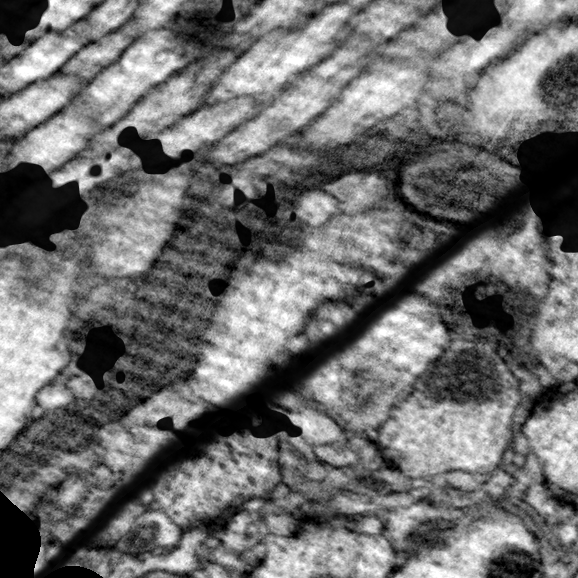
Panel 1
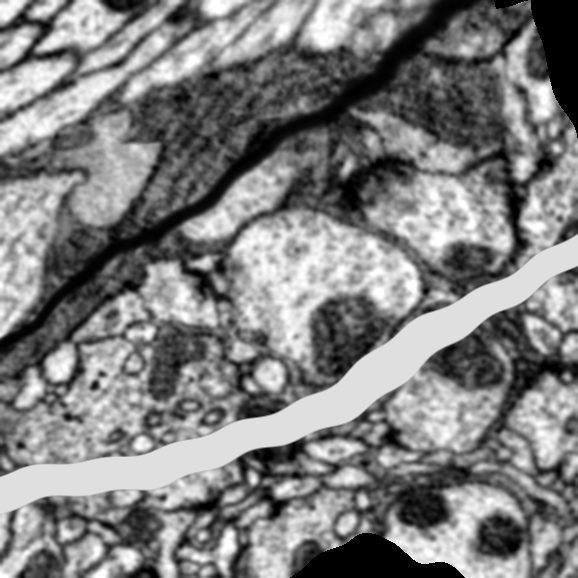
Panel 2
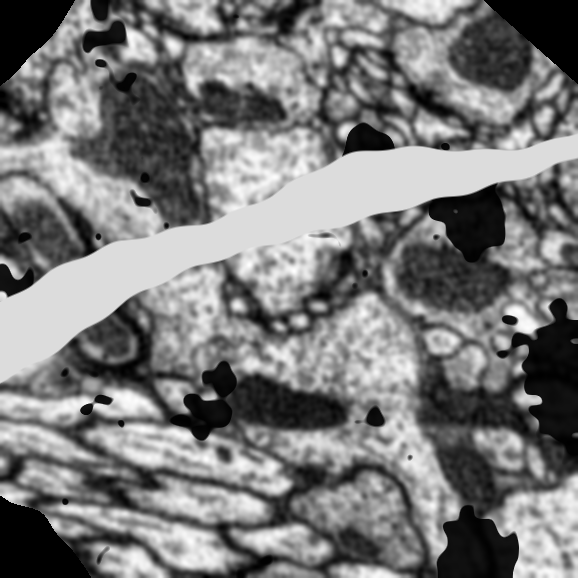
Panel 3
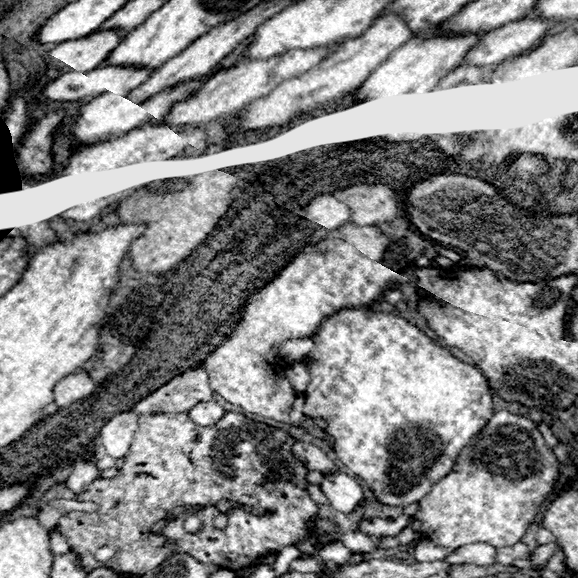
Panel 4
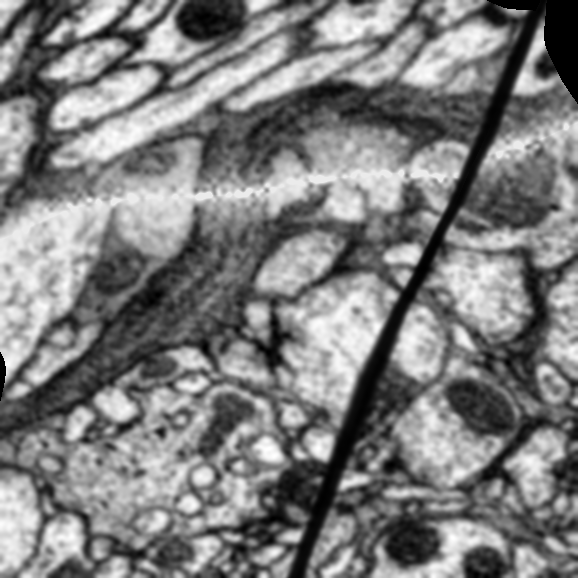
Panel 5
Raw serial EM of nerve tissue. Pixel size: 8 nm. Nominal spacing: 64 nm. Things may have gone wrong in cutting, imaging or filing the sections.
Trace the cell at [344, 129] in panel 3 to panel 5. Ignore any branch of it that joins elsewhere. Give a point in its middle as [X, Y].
[324, 446]

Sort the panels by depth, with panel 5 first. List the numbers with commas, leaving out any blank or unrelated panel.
5, 2, 4, 1, 3

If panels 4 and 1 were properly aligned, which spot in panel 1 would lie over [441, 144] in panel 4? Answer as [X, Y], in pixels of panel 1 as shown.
[422, 113]

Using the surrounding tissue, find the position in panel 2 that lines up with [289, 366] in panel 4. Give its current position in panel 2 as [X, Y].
[216, 275]

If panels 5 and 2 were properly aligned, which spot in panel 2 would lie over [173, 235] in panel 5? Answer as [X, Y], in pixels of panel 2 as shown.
[131, 208]

